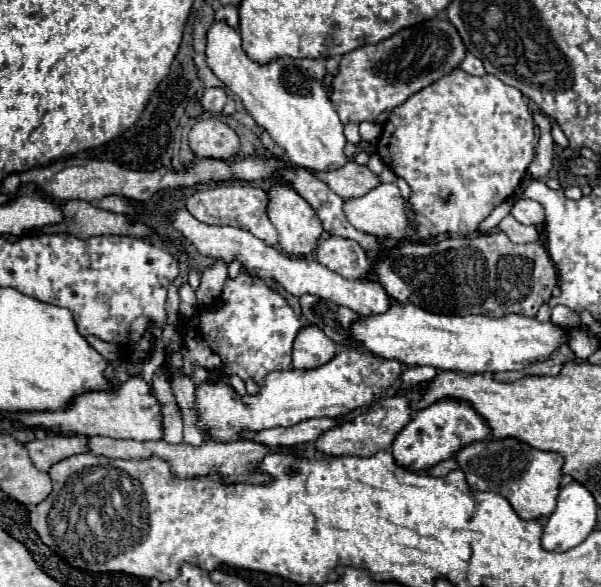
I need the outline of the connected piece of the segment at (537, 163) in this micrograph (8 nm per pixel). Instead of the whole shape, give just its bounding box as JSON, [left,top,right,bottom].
[525,112,553,178]

